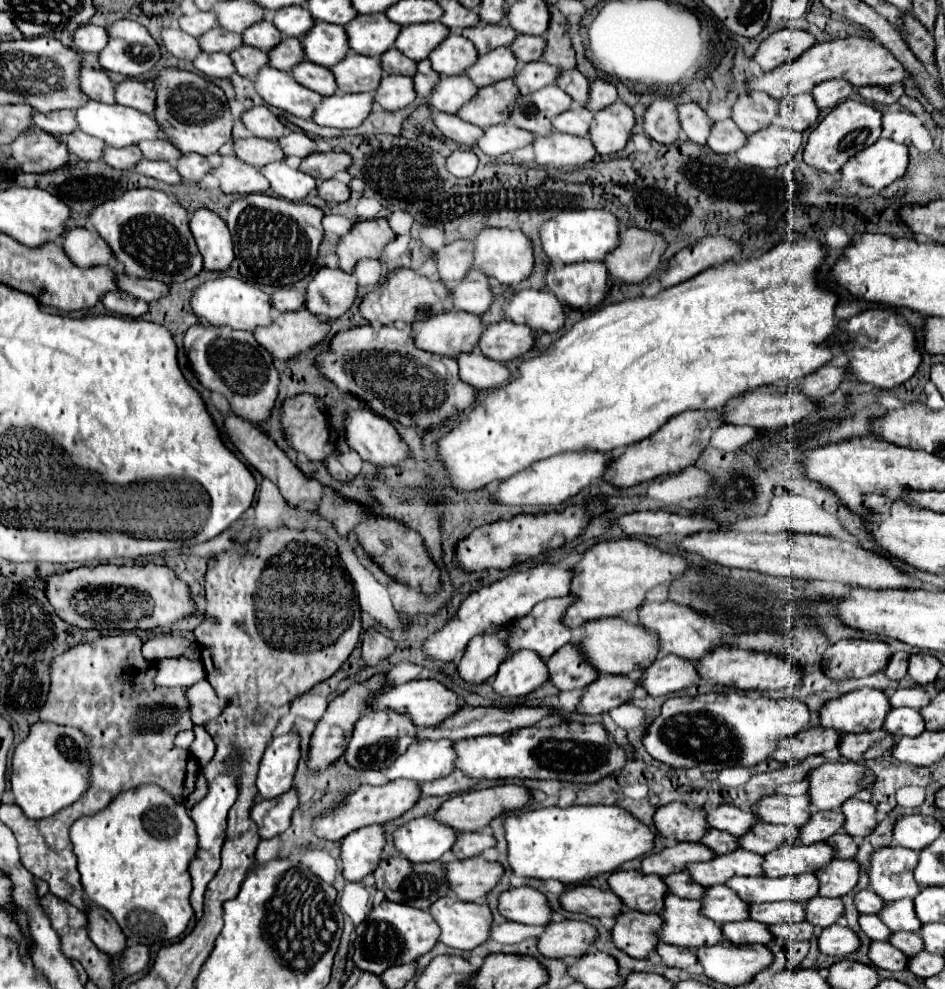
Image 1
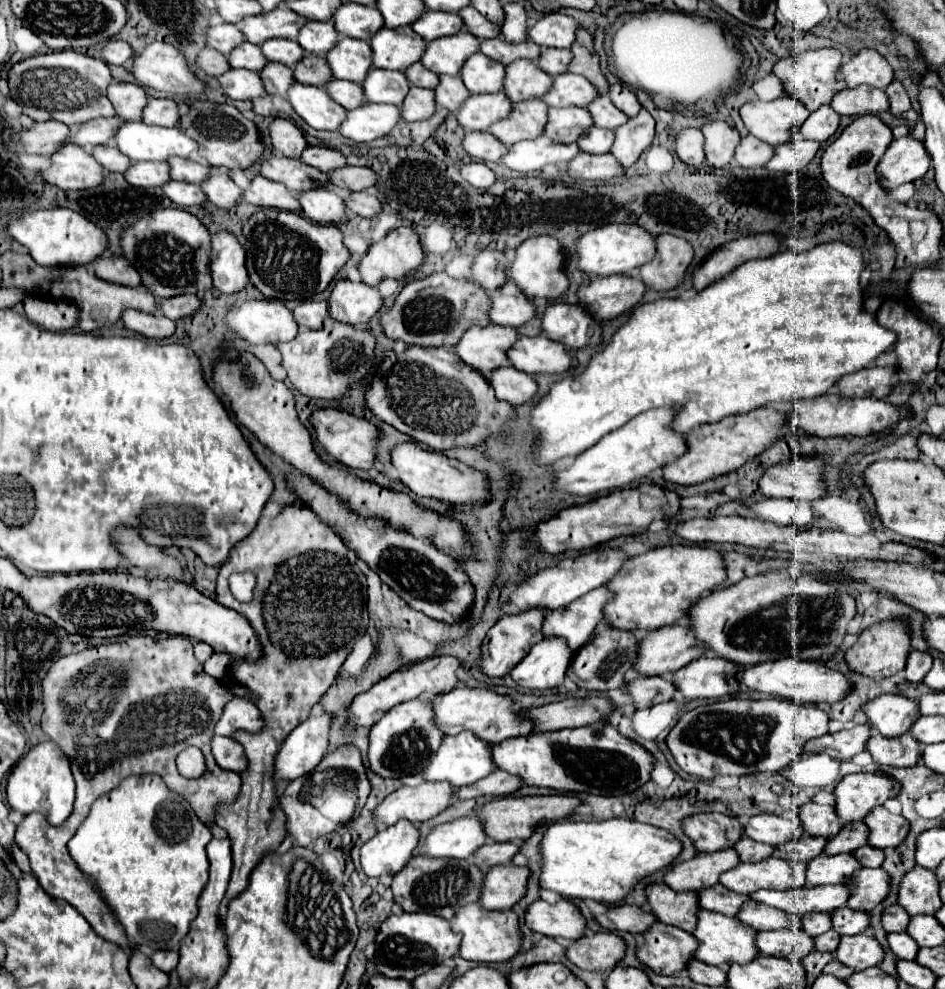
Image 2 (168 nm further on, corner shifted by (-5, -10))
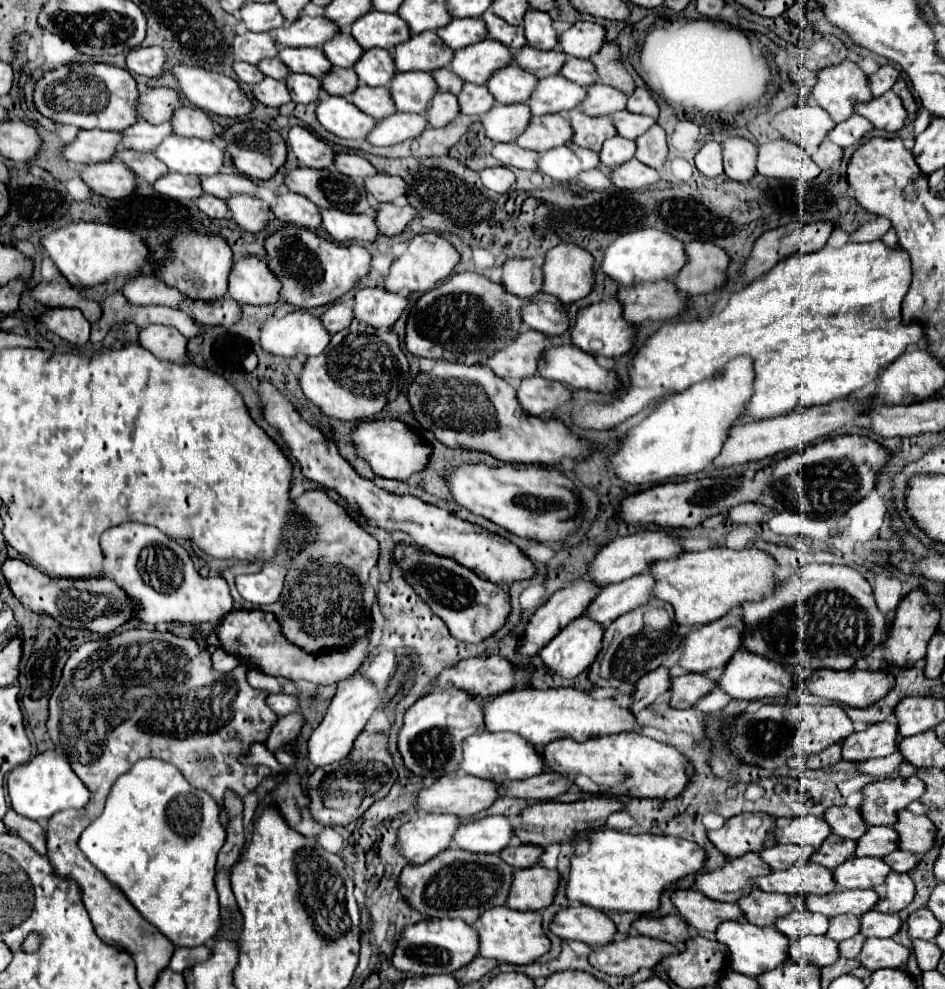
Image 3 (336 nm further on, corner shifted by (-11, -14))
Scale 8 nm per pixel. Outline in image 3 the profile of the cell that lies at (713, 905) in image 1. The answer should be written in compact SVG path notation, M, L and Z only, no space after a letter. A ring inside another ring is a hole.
M797 910L787 916L775 920L775 928L785 934L791 942L809 936L809 934L825 934L829 926L829 918L823 914L815 914L809 910Z

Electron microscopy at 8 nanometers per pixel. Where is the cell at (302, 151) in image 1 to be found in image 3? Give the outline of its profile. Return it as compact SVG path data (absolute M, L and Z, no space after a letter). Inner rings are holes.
M347 152L335 154L333 166L335 166L335 170L339 170L341 174L345 174L349 178L367 178L371 174L377 174L377 170L365 158L357 156L357 154L347 154Z

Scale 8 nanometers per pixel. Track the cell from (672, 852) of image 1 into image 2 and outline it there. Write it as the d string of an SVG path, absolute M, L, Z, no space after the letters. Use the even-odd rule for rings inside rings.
M733 848L713 852L713 854L697 854L693 860L681 862L673 866L665 874L665 884L677 892L699 892L703 888L711 888L719 884L719 876L731 868L735 868L741 860Z

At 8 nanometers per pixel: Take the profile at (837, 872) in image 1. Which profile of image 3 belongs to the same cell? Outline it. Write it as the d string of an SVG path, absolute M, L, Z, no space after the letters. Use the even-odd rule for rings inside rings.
M889 872L885 882L873 886L873 890L879 896L873 910L885 912L885 914L903 910L915 894L915 886L913 886L909 874L899 874L899 872Z

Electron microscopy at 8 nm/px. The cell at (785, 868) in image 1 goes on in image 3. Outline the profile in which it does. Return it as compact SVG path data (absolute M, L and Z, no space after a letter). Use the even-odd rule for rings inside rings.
M849 858L833 870L837 890L871 888L885 880L891 868L879 858Z

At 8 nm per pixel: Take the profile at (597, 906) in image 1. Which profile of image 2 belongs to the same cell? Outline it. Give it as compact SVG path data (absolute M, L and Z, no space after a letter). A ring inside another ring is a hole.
M621 904L621 906L611 906L605 914L597 916L597 922L603 928L613 930L613 932L617 930L617 932L631 932L631 934L639 932L639 934L643 934L657 922L657 916L647 908Z

